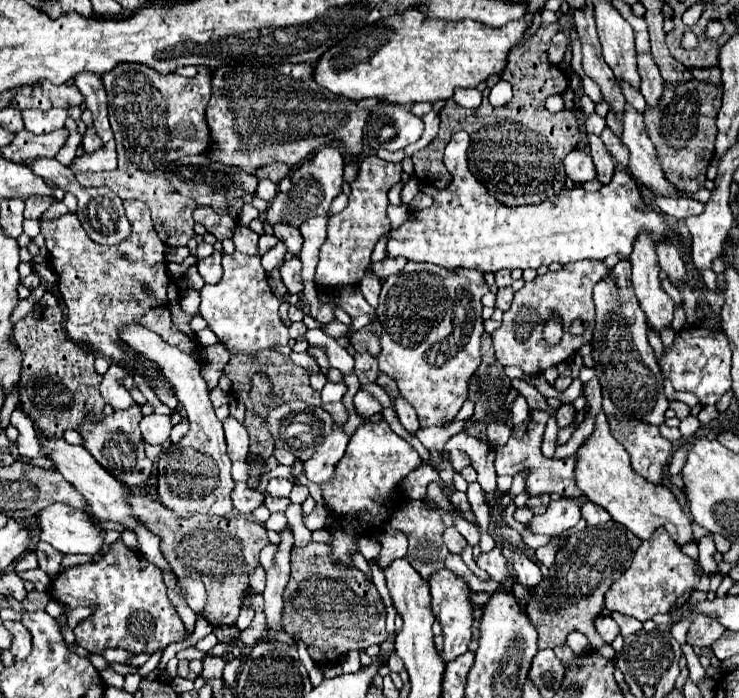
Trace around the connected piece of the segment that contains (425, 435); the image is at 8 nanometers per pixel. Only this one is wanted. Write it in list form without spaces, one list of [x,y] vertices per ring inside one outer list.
[[[471,417],[457,421],[447,428],[425,427],[425,429],[419,429],[419,431],[417,431],[417,437],[419,437],[419,441],[421,441],[427,449],[443,449],[443,443],[446,443],[453,435],[461,433],[467,425],[471,425],[471,423],[475,423],[475,421],[477,420]]]

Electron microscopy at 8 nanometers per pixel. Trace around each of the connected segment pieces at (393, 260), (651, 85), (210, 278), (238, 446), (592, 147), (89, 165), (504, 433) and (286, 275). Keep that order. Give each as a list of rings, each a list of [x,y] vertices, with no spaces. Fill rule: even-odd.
[[[385,257],[385,259],[381,259],[379,263],[373,265],[375,277],[381,279],[381,277],[389,277],[389,275],[393,275],[393,273],[399,273],[405,263],[407,263],[405,257]]]
[[[639,53],[637,55],[637,67],[641,75],[641,93],[649,107],[657,107],[657,101],[661,101],[663,79],[659,75],[659,69],[651,57],[651,53]]]
[[[215,251],[213,255],[199,259],[197,267],[199,267],[199,273],[201,273],[205,283],[217,283],[221,279],[221,273],[223,273],[221,271],[221,253]]]
[[[233,417],[223,421],[225,439],[227,439],[227,453],[231,461],[245,461],[249,453],[249,435],[247,429]]]
[[[587,135],[589,139],[589,151],[591,151],[591,157],[597,165],[597,179],[601,183],[609,183],[611,177],[613,177],[613,157],[609,155],[607,147],[603,145],[603,141],[597,137],[597,135]]]
[[[115,141],[105,143],[99,151],[91,153],[91,155],[83,153],[79,159],[75,159],[71,163],[71,169],[73,169],[73,173],[79,173],[79,171],[111,171],[111,169],[117,169],[117,147],[115,147]]]
[[[489,421],[487,423],[487,433],[489,442],[493,446],[504,446],[510,438],[511,429],[506,424]]]
[[[291,257],[287,259],[281,267],[281,277],[285,287],[289,289],[289,293],[301,293],[303,291],[303,281],[301,281],[301,261],[299,257]]]

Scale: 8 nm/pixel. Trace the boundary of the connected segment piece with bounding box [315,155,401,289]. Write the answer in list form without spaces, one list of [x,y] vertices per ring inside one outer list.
[[[377,155],[365,157],[361,163],[361,171],[355,183],[351,183],[349,205],[331,217],[327,225],[327,239],[319,253],[319,263],[315,271],[317,287],[341,287],[341,285],[357,285],[365,275],[375,243],[391,229],[387,207],[391,205],[387,193],[393,185],[401,183],[401,163],[389,163],[379,159]]]

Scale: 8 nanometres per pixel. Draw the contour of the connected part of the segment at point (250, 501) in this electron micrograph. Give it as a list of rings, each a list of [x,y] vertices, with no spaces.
[[[237,483],[235,487],[233,487],[233,493],[231,493],[231,497],[233,497],[233,505],[235,505],[235,509],[237,511],[241,511],[241,513],[251,513],[255,507],[259,507],[261,503],[263,503],[263,493],[259,493],[257,489],[249,489],[249,485],[245,485],[245,483]]]

